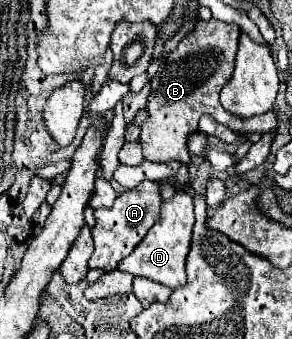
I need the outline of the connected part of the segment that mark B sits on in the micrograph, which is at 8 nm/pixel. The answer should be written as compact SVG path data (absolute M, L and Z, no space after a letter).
M216 18L200 20L194 32L182 38L176 50L166 58L166 66L162 62L160 70L150 80L152 92L146 104L148 120L142 124L142 134L140 134L140 144L146 160L150 162L178 160L182 164L190 164L188 138L198 130L198 120L202 114L210 114L214 120L228 126L236 134L250 134L250 132L262 134L276 126L276 116L272 110L262 116L240 118L230 114L220 102L220 92L232 78L238 32L240 28L236 24L220 22Z

